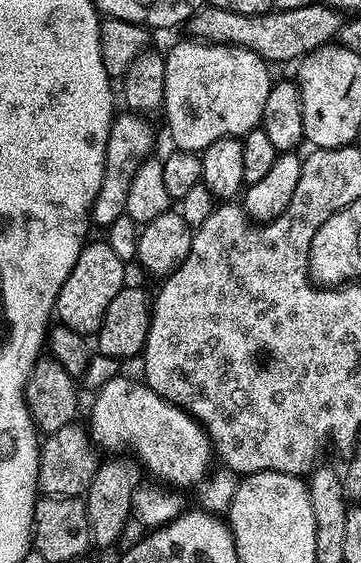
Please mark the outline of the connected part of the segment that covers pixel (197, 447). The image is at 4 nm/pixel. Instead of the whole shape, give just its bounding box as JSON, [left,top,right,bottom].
[90,374,212,490]

